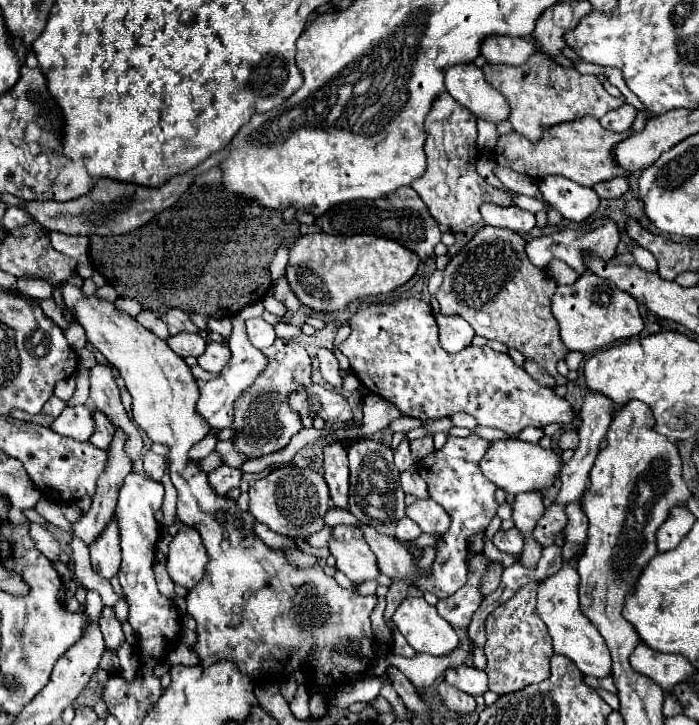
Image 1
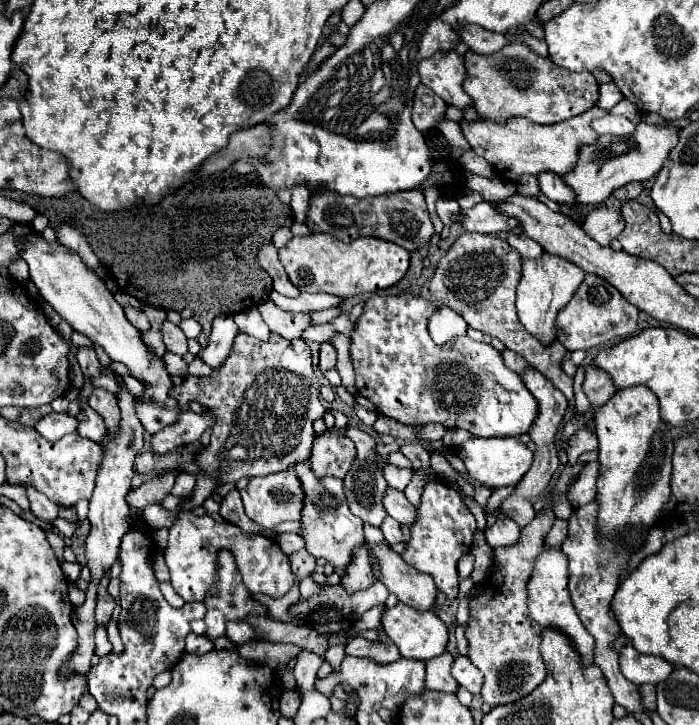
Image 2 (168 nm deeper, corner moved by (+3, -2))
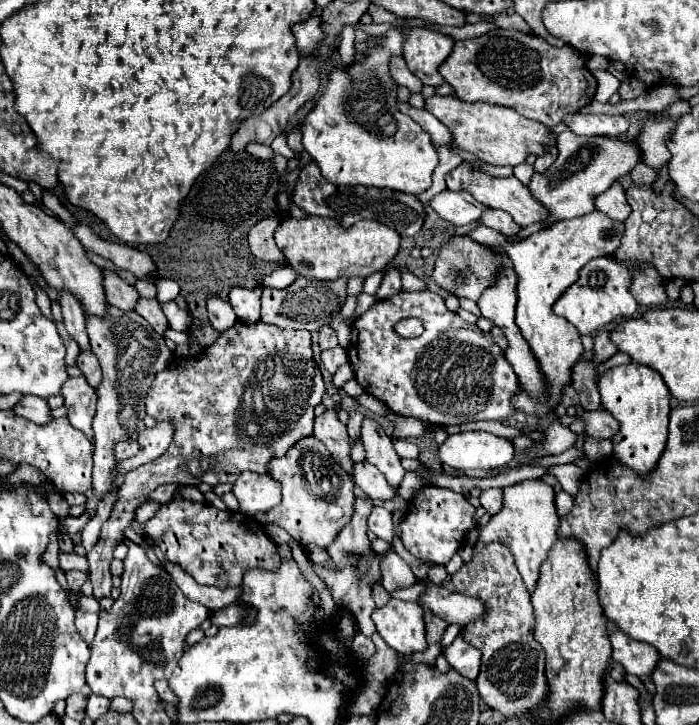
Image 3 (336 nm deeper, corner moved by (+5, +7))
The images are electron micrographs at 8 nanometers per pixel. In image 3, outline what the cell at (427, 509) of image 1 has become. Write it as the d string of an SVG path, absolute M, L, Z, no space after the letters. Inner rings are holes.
M367 460L355 464L353 480L357 486L361 486L363 492L367 492L373 500L393 500L397 496L397 488L393 488L387 478Z

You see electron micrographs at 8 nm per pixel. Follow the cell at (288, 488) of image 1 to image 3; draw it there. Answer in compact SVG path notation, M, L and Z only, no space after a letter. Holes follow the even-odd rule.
M241 472L233 486L233 494L239 500L239 510L253 516L255 512L267 512L281 502L281 484L269 474Z

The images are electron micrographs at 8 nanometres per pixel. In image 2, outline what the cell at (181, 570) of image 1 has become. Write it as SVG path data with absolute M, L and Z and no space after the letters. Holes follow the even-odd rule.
M191 511L181 513L175 523L169 527L169 539L165 547L165 563L171 573L171 583L175 591L185 601L203 601L207 595L207 589L217 583L217 553L221 549L227 549L233 553L237 561L237 571L243 577L245 587L249 587L251 593L265 593L269 597L283 597L291 585L293 585L293 573L289 567L287 555L279 549L277 541L247 533L227 521L215 521L209 515L193 515Z

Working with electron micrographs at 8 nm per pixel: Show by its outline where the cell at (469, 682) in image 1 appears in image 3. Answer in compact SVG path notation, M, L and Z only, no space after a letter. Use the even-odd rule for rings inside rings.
M457 636L453 640L453 644L445 648L445 658L461 676L465 676L469 680L477 678L479 664L481 664L481 652L477 652L477 648L465 644L465 640L461 640L461 636Z

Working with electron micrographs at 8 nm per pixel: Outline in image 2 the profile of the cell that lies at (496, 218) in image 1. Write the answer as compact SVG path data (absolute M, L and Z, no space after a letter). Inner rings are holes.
M489 201L477 203L471 209L461 209L463 219L459 221L465 231L475 231L475 233L501 233L501 231L513 231L519 227L517 219L505 217L497 211L495 205Z

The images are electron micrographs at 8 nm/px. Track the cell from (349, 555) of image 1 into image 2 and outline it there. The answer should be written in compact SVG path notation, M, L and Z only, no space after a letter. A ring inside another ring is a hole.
M297 463L295 469L303 483L303 493L305 493L303 515L299 521L303 525L299 535L305 539L305 549L317 561L327 561L329 565L333 565L337 569L345 569L347 563L351 561L353 549L365 543L363 521L349 511L341 479L335 479L335 477L319 479L307 463Z

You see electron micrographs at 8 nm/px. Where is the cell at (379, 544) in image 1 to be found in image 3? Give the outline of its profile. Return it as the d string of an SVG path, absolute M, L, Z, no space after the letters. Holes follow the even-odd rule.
M423 580L427 586L419 600L429 606L429 610L443 618L445 622L457 622L459 626L465 626L477 618L483 616L485 606L471 596L461 596L457 592L449 592L445 586L437 586L431 580Z

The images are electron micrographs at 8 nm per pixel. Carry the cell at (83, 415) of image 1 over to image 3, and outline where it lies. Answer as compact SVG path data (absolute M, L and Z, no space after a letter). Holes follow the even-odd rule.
M23 396L21 402L13 408L13 412L17 416L23 416L23 418L35 422L35 424L49 424L49 422L53 422L51 408L49 408L47 400L43 400L43 398Z

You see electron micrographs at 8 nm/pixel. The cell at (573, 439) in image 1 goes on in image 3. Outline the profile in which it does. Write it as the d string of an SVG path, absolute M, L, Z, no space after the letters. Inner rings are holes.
M585 410L585 412L577 414L575 420L583 422L585 424L585 436L595 438L595 440L611 438L619 430L617 420L613 420L603 410Z

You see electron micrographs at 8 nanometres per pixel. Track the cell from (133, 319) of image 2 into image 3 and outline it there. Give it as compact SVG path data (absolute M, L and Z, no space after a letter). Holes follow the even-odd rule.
M107 272L105 274L105 292L107 292L107 302L119 310L135 310L139 294L133 286L125 284L115 272Z

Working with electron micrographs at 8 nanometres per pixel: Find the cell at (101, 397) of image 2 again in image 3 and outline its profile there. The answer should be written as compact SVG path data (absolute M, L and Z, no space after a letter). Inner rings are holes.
M81 352L79 360L77 360L77 366L83 370L89 386L97 388L101 384L103 372L101 372L101 366L99 366L99 362L97 362L97 358L95 358L93 352Z

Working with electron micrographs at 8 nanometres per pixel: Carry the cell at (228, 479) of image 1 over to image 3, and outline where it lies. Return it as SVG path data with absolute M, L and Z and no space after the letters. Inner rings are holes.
M143 502L143 504L137 508L135 520L137 520L137 522L147 522L147 520L153 516L153 512L155 512L157 508L159 508L157 502Z

